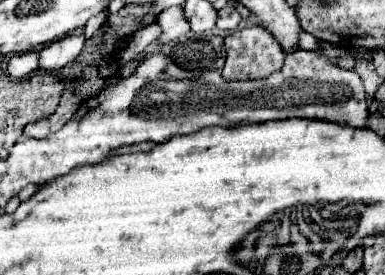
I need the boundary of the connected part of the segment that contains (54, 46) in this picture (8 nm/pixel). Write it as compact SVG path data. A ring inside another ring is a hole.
M72 34L72 36L66 36L58 42L52 42L48 44L46 48L42 48L38 54L40 54L40 70L42 72L60 72L66 64L70 64L72 60L76 60L76 56L80 54L84 46L84 36L82 34Z

